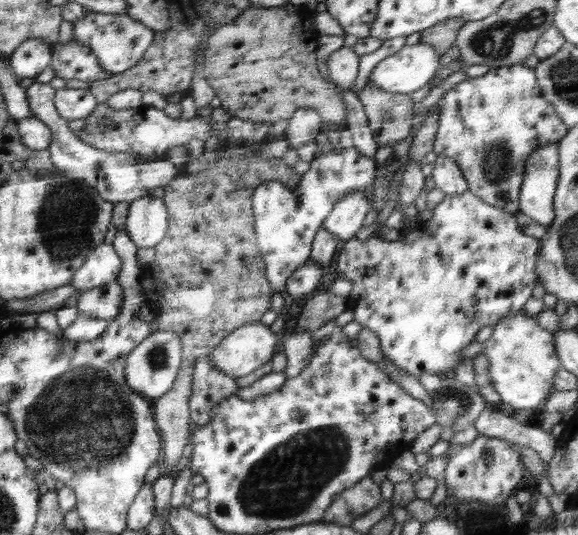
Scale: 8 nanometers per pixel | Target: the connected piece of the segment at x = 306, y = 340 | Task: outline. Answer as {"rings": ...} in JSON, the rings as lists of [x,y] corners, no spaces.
{"rings":[[[304,331],[290,335],[284,342],[287,366],[283,372],[287,375],[287,379],[300,375],[300,372],[310,363],[315,343],[317,341],[312,338],[312,335],[304,333]]]}

